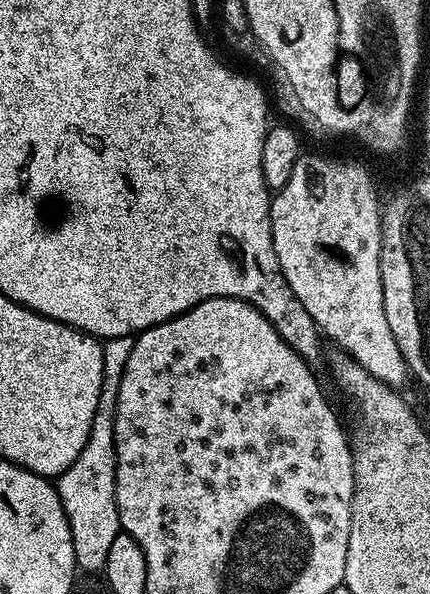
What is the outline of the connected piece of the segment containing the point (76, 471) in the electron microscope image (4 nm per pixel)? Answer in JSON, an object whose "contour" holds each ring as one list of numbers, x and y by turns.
{"contour":[[119,336,108,338,103,344,103,383,99,391,99,403,95,407,95,419,91,419,91,431,79,459,56,478,57,494,63,503,67,523,71,527,71,539,75,547,78,570,104,570,107,550,115,535,123,532,119,523,115,479,117,478,117,452,115,451,115,411,119,399,119,387,130,358,134,338]]}

